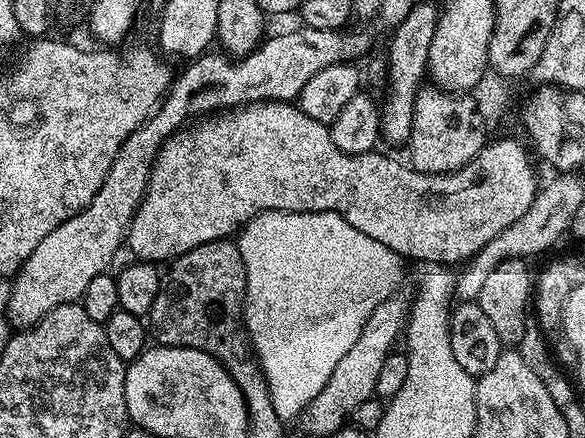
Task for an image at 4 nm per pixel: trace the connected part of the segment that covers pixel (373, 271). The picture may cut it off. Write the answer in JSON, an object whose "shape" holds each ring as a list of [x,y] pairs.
{"shape":[[[259,213],[243,226],[237,244],[247,268],[243,326],[267,380],[273,411],[286,418],[287,405],[305,407],[321,395],[321,387],[329,383],[329,375],[333,375],[337,363],[361,339],[369,315],[382,301],[396,296],[395,288],[403,281],[405,261],[385,247],[385,243],[377,243],[377,239],[369,239],[369,235],[357,231],[340,213]]]}

